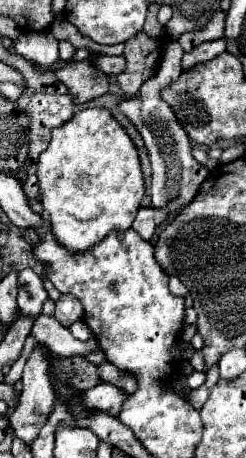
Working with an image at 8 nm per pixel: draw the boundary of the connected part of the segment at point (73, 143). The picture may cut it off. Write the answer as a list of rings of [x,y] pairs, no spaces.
[[[108,109],[78,111],[70,121],[52,131],[52,141],[38,159],[38,181],[44,205],[42,217],[52,223],[56,239],[70,251],[84,251],[100,243],[112,229],[118,229],[120,233],[130,229],[144,197],[144,175],[138,149]]]

